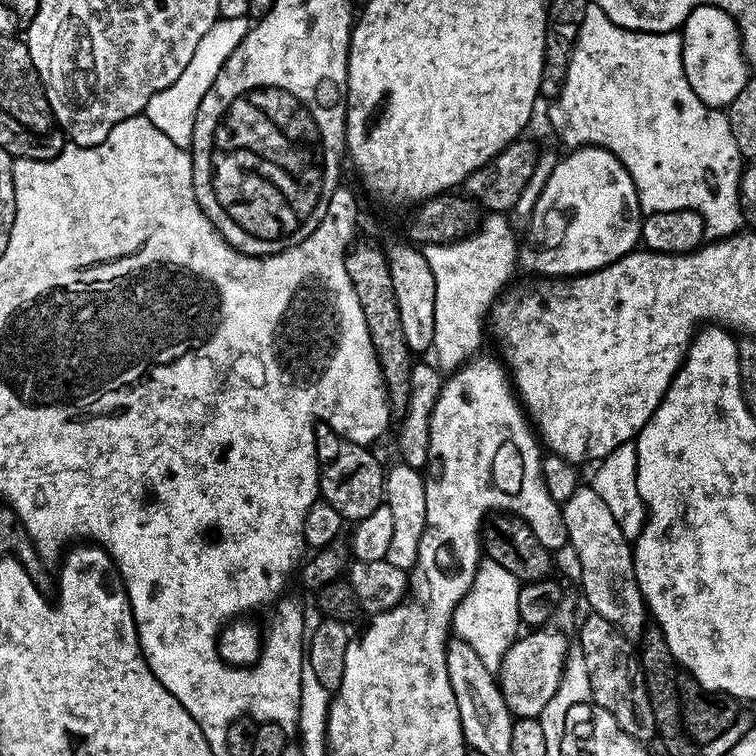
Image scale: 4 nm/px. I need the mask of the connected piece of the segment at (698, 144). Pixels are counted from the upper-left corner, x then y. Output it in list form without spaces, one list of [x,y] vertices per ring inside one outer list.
[[[595,2],[589,3],[586,10],[586,18],[579,20],[578,28],[580,28],[580,33],[575,33],[574,36],[570,70],[566,74],[566,82],[562,86],[560,95],[547,105],[548,120],[552,123],[552,128],[556,131],[557,138],[565,144],[565,149],[601,148],[610,154],[614,154],[614,158],[618,158],[618,162],[622,162],[622,166],[626,166],[626,170],[634,182],[641,213],[647,214],[649,212],[665,212],[666,210],[689,208],[697,212],[704,220],[704,235],[709,241],[722,240],[725,236],[735,236],[742,228],[740,219],[740,170],[742,157],[738,150],[738,145],[734,142],[734,134],[730,134],[730,122],[727,115],[721,109],[706,106],[702,102],[702,98],[698,98],[698,94],[694,94],[694,90],[690,90],[690,82],[686,82],[686,70],[682,66],[683,35],[679,31],[655,32],[655,30],[649,30],[647,32],[632,32],[630,29],[610,22],[610,18],[606,18],[606,14]]]

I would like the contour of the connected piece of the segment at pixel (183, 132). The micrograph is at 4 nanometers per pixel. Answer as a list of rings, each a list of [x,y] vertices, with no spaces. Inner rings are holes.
[[[248,16],[242,18],[221,18],[216,21],[210,30],[206,30],[206,35],[202,37],[202,42],[198,42],[198,50],[194,50],[194,58],[190,58],[190,66],[178,74],[178,82],[166,86],[166,90],[158,90],[154,98],[144,107],[143,115],[147,116],[174,146],[179,148],[191,149],[192,135],[194,134],[194,122],[198,114],[198,106],[202,106],[202,98],[206,98],[206,90],[214,86],[214,78],[218,78],[218,70],[234,54],[234,50],[246,38],[250,20]]]

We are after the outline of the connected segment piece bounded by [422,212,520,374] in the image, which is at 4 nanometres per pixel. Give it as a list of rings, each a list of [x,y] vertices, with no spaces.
[[[488,212],[480,223],[480,230],[461,240],[446,244],[428,244],[423,247],[424,257],[434,275],[434,342],[432,354],[436,356],[436,366],[441,373],[451,374],[468,362],[477,352],[482,342],[482,318],[499,297],[498,293],[505,286],[519,261],[519,241],[515,236],[511,219],[507,213]]]

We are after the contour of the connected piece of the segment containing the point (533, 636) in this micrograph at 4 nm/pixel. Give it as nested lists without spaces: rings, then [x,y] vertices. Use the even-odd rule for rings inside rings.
[[[550,626],[537,627],[517,635],[508,647],[498,669],[498,683],[502,698],[513,717],[522,720],[535,720],[554,698],[561,680],[564,679],[568,660],[568,640]]]

